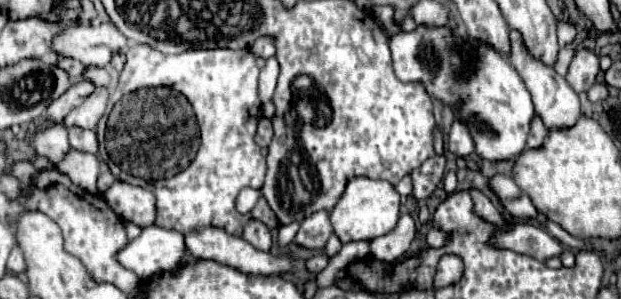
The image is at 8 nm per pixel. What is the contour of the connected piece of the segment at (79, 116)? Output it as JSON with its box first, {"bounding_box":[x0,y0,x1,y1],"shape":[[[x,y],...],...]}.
{"bounding_box":[64,86,108,130],"shape":[[[98,86],[82,106],[74,108],[66,118],[64,124],[66,126],[80,126],[80,128],[90,128],[94,130],[98,120],[102,118],[104,110],[106,110],[106,102],[108,102],[108,90],[104,86]]]}

